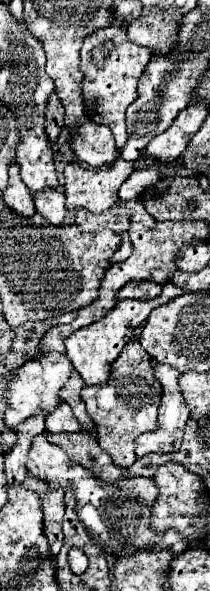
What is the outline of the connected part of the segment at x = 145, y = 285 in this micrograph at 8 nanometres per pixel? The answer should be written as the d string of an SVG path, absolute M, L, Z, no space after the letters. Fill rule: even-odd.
M141 280L141 282L129 282L125 284L117 298L123 300L123 298L137 298L137 300L143 300L143 298L155 298L159 296L161 292L161 284L153 282L153 280Z

